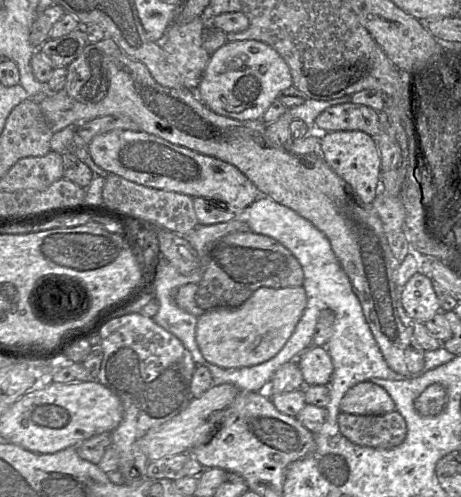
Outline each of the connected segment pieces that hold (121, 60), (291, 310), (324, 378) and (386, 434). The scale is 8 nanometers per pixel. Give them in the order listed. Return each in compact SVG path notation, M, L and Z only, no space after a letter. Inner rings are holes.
M120 53L118 54L115 58L113 58L109 65L108 65L108 90L106 93L106 96L97 103L94 104L83 104L80 103L73 98L69 97L64 91L61 92L56 92L56 93L47 93L44 95L39 101L38 101L39 107L47 120L51 130L53 133L56 133L65 127L67 127L70 124L80 124L81 122L87 122L89 120L93 120L97 117L103 117L107 115L112 115L112 114L121 114L128 116L130 119L132 119L139 127L141 131L144 131L146 133L158 136L174 145L179 145L185 148L188 148L190 150L196 151L200 154L207 155L207 156L212 156L215 158L218 158L224 162L227 162L229 164L232 164L236 168L238 168L258 189L261 195L267 196L274 200L275 202L282 204L293 211L295 211L298 215L303 217L304 219L308 220L311 224L313 224L319 231L321 231L325 237L328 239L331 248L333 250L333 253L335 254L342 270L345 272L346 276L348 277L350 284L352 286L353 292L359 299L359 302L362 307L362 311L364 314L364 317L366 319L366 322L368 323L370 330L372 332L372 335L382 353L383 358L385 359L387 365L396 373L402 375L405 378L411 378L418 376L425 372L424 370L424 350L418 346L418 344L415 342L413 339L411 330L407 328L403 322L401 321L398 310L397 310L397 295L396 295L396 283L394 282L394 271L395 268L397 268L398 264L391 252L391 249L389 247L387 238L385 236L383 226L381 223L381 220L379 219L378 215L376 212L371 208L370 205L365 205L360 198L357 196L357 194L353 191L351 186L347 184L342 178L340 178L331 168L330 166L325 162L323 157L320 154L292 154L290 153L285 146L277 146L272 144L271 142L268 141L268 139L265 136L264 133L264 124L261 121L239 121L235 120L226 116L222 116L220 114L215 113L214 111L210 110L195 94L192 90L190 89L184 89L184 90L179 90L179 89L173 89L173 88L167 88L159 83L157 83L147 67L142 64L141 62L134 60L127 56L125 53Z
M303 286L259 288L242 305L217 308L198 318L196 341L204 358L224 369L255 366L273 358L286 344L307 305Z
M311 345L298 358L304 386L328 385L334 371L332 359L322 346Z
M392 411L383 415L338 415L340 432L352 443L377 449L392 449L406 438L407 425L403 416Z

